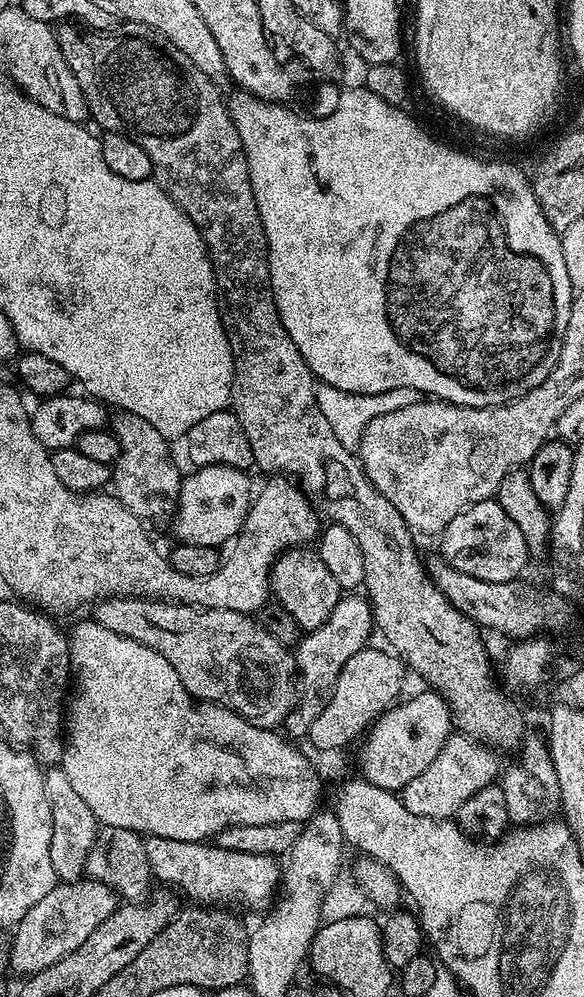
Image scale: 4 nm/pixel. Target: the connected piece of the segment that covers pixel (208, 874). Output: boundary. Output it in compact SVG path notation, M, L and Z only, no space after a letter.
M144 836L144 846L153 877L181 888L192 899L189 901L200 906L219 905L224 910L240 907L267 909L282 883L282 868L274 856L242 854L212 842L161 836Z

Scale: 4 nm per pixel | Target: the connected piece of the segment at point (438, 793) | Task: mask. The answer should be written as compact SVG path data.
M453 734L440 747L438 758L414 778L402 790L402 799L410 814L418 814L431 820L447 820L455 817L460 807L482 786L493 783L501 771L502 764L496 761L497 753L489 745L482 744L472 736Z

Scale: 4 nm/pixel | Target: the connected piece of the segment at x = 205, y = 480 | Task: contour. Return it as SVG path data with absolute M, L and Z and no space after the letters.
M211 464L192 470L189 476L187 473L180 485L180 499L174 513L179 539L219 549L220 544L227 545L235 538L244 525L254 499L254 487L248 481L248 475L247 471L232 468L229 464Z

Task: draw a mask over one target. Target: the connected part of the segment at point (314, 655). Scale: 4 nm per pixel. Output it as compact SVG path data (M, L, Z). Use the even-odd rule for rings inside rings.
M344 594L341 595L338 606L334 606L330 618L322 622L322 626L301 635L300 643L294 648L294 655L298 680L302 685L302 703L288 715L282 725L283 731L289 737L307 737L308 727L316 717L318 706L323 705L331 693L338 674L342 674L342 666L346 666L346 662L350 662L350 658L354 658L354 654L358 654L358 650L362 650L371 641L368 639L371 638L372 632L374 636L374 617L367 595Z

